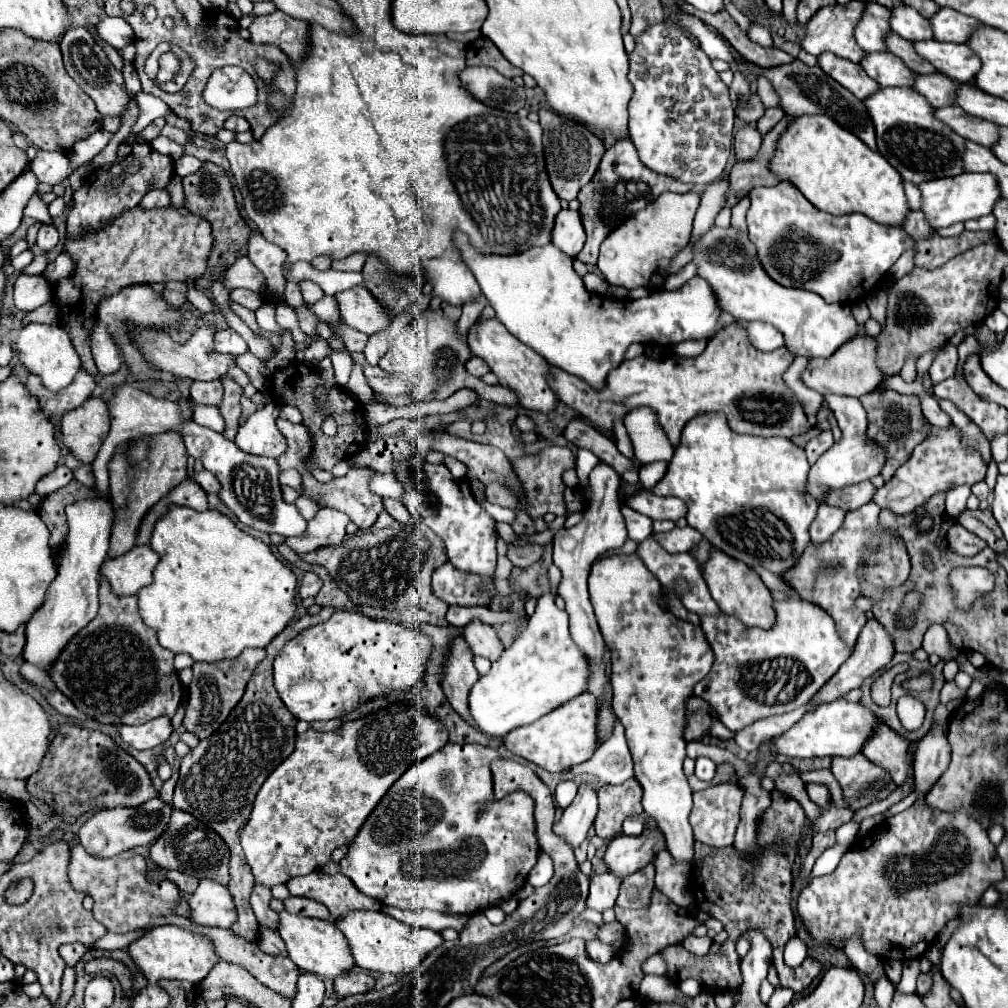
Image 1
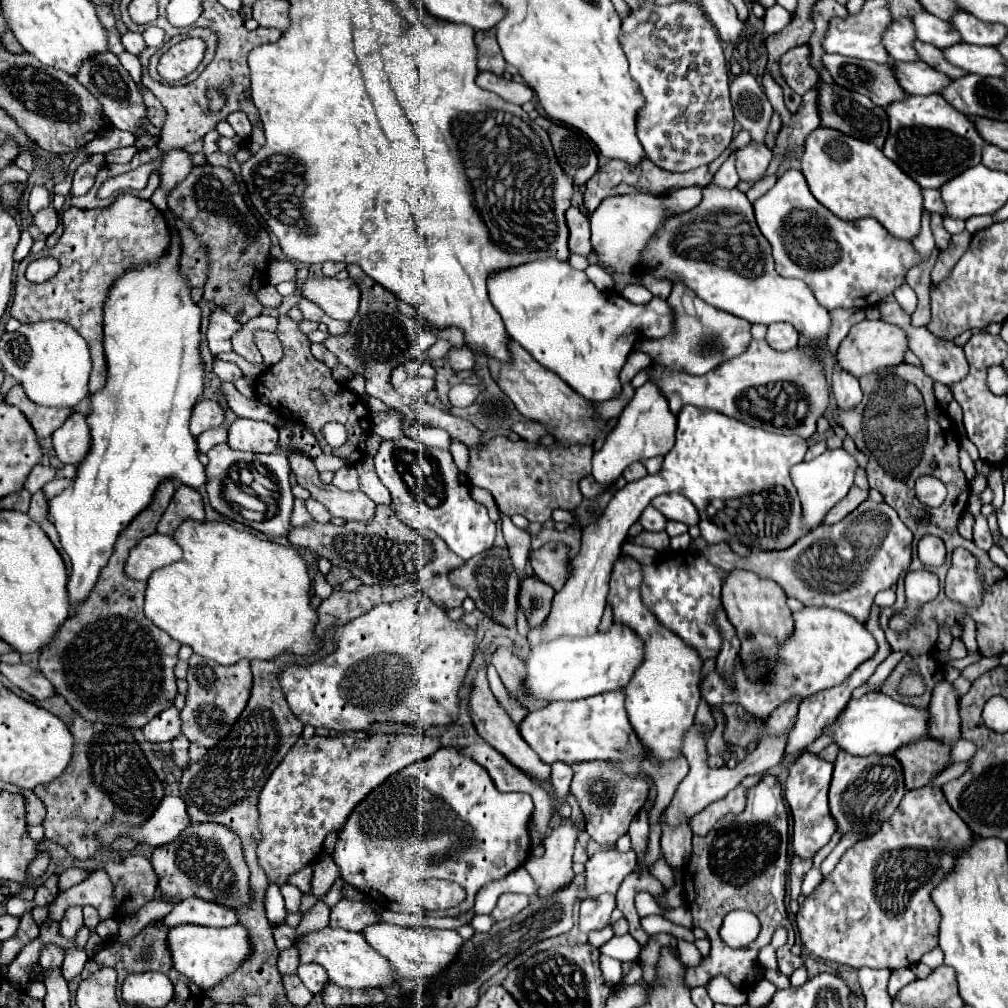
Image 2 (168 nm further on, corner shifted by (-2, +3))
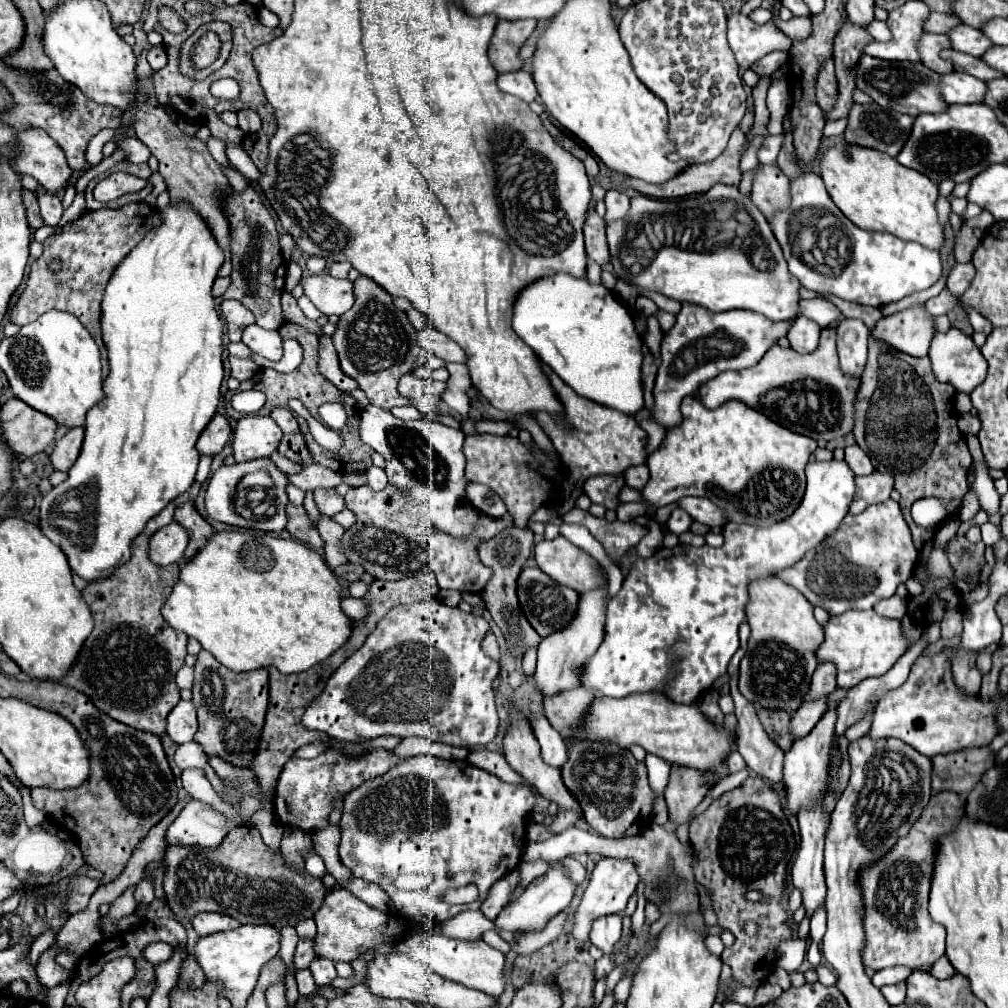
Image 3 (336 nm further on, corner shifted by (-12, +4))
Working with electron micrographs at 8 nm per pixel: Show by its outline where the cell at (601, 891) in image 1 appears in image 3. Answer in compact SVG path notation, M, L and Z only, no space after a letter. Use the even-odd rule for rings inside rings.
M604 915L594 919L590 929L590 941L598 949L602 949L606 955L612 951L614 943L620 939L622 931L622 917L620 915Z

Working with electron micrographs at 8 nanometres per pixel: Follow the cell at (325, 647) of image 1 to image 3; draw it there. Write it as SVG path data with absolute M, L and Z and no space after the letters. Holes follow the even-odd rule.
M438 599L392 607L378 621L378 627L366 637L364 645L334 671L324 691L310 701L302 723L308 729L316 729L344 741L374 739L380 735L418 735L466 749L488 745L498 731L498 713L492 691L492 681L498 675L498 663L482 649L488 629L488 621L484 617L462 613L458 607L448 607Z

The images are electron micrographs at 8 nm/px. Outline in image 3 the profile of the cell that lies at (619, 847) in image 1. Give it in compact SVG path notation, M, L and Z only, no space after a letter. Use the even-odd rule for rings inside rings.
M604 857L596 863L588 889L584 891L582 903L574 913L574 931L572 935L580 941L588 941L588 933L590 933L590 923L592 919L600 917L600 915L610 915L610 913L622 913L626 909L628 899L632 897L632 893L636 891L638 885L638 871L634 867L634 863L630 863L630 859L612 859L612 857Z

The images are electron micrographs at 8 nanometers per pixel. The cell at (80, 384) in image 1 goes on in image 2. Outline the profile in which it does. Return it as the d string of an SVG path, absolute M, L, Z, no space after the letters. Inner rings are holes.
M18 384L6 394L4 400L10 406L16 406L26 416L26 420L32 424L38 440L44 440L44 438L52 436L52 432L56 428L60 428L64 424L64 420L68 418L68 414L70 414L68 408L44 408L44 406L32 404L24 396L24 390Z

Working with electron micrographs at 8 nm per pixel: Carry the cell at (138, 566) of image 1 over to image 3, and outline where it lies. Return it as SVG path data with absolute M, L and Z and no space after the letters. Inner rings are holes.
M172 521L170 525L156 531L150 539L150 561L158 567L168 567L182 561L188 545L188 533L182 525Z

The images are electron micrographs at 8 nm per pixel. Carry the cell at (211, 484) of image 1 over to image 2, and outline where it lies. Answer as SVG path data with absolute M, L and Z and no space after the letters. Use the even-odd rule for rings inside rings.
M170 234L170 244L168 244L164 256L160 256L154 262L142 262L142 264L138 264L134 268L128 268L114 282L114 286L108 292L108 298L104 302L104 356L106 356L108 380L106 380L106 384L104 384L104 388L100 392L90 394L90 410L88 410L88 428L90 428L90 436L92 436L90 438L90 448L88 448L88 454L84 456L84 460L76 466L76 476L74 476L72 486L64 488L58 496L54 496L48 502L48 516L50 516L52 524L56 526L62 548L70 556L70 562L72 562L72 576L68 580L68 596L70 596L70 606L72 608L78 608L80 600L84 600L84 596L88 596L88 592L94 588L100 570L108 564L108 560L110 560L110 556L114 552L114 542L116 542L118 534L142 510L146 510L152 504L154 492L164 480L178 480L180 484L190 486L190 488L198 488L198 486L206 484L204 466L200 464L198 452L196 452L196 438L188 430L192 410L194 410L196 402L200 400L200 396L204 394L204 364L202 364L202 356L200 356L200 308L190 298L190 280L180 270L180 256L182 256L182 242L180 242L180 238L176 234Z

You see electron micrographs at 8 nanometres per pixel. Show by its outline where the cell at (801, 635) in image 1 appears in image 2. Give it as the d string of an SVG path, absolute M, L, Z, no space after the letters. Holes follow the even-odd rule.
M806 606L800 612L794 612L794 634L780 644L780 660L772 670L772 676L768 676L766 682L752 682L742 670L740 660L736 660L736 672L732 686L726 680L720 680L716 672L712 672L702 682L702 696L708 704L728 704L736 702L744 706L750 714L758 718L770 716L774 708L778 708L784 700L790 700L792 696L810 696L826 688L834 688L842 684L862 662L872 658L878 650L878 644L874 636L866 630L866 626L854 616L848 616L846 612L834 610L834 608L818 608L818 606Z

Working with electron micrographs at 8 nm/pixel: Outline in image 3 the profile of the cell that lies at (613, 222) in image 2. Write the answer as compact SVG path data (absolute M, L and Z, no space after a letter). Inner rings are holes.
M606 191L604 203L606 203L606 215L604 215L606 225L616 219L626 219L626 213L630 211L630 197L626 193Z

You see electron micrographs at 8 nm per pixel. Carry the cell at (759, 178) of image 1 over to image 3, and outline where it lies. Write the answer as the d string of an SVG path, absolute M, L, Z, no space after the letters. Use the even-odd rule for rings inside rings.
M850 19L844 21L842 29L838 31L834 39L834 65L836 65L836 81L838 81L838 95L834 101L834 107L830 111L824 111L826 121L836 121L846 117L848 107L852 105L852 91L854 91L854 75L852 67L858 63L862 55L864 43L872 41L866 29L858 27L856 23L850 23Z

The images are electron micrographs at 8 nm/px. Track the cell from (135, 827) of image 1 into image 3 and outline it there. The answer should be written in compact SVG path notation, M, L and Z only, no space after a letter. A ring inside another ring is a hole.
M190 799L166 831L168 845L220 845L230 831L226 817L210 805Z

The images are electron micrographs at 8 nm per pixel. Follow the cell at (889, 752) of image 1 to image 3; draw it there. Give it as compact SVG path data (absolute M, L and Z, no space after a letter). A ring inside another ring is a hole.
M974 747L934 755L932 763L934 763L932 775L934 791L952 789L960 795L966 795L978 783L982 771L994 765L994 753L988 747Z

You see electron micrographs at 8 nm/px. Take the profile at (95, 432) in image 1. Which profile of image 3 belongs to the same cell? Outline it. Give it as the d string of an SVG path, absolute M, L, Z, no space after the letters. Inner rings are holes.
M74 427L56 441L54 451L50 455L54 469L68 471L76 463L78 451L82 449L82 435L84 435L84 427Z

